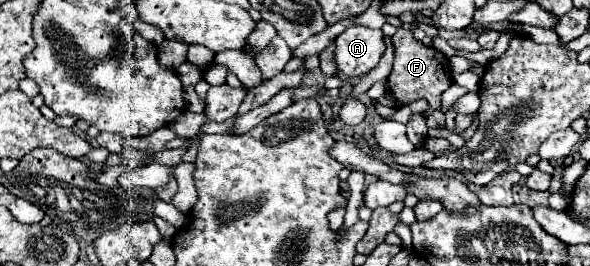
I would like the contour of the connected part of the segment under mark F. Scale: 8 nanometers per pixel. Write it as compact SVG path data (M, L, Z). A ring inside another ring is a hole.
M406 28L396 30L396 34L392 36L392 46L394 46L394 66L392 66L392 72L386 80L388 94L394 100L398 100L400 104L410 104L414 100L424 98L428 102L428 108L422 112L422 116L428 116L436 110L442 110L440 96L452 84L448 58L442 52L438 52L436 48L428 48L422 42L414 40L412 30L406 30Z

